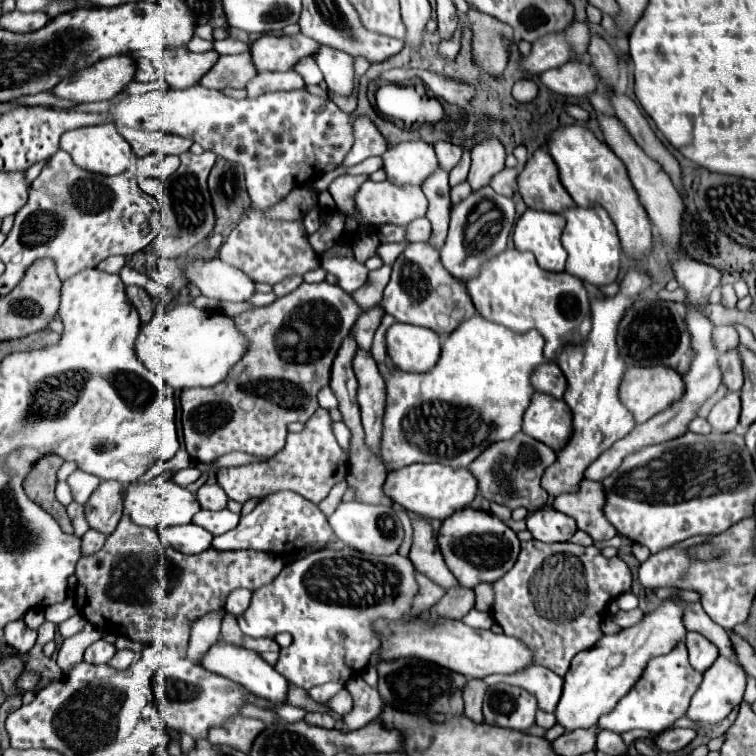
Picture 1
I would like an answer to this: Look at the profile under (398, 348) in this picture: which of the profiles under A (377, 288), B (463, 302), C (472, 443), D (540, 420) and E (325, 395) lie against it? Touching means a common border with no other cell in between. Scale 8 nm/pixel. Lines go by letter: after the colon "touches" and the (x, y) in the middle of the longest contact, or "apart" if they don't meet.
A: apart
B: touches (421, 326)
C: touches (421, 371)
D: apart
E: apart

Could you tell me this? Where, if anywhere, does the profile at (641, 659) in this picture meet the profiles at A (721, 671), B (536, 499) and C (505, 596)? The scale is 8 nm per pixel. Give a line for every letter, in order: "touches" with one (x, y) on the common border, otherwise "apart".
A: apart
B: apart
C: touches (578, 652)

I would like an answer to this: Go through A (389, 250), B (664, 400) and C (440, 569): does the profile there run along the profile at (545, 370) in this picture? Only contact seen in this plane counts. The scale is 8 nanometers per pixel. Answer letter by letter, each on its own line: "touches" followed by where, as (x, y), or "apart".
A: apart
B: apart
C: apart

